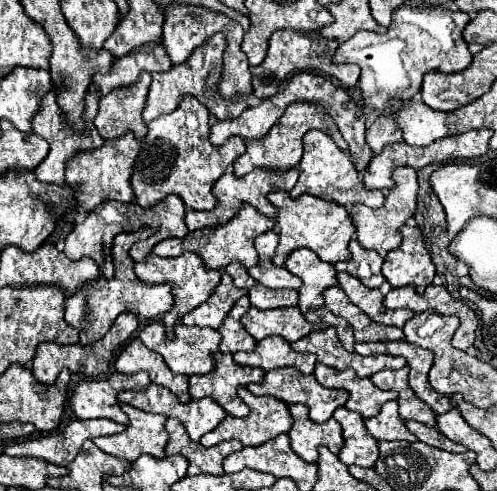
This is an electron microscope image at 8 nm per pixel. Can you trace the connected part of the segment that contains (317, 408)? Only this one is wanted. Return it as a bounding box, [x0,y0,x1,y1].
[247,367,347,423]

